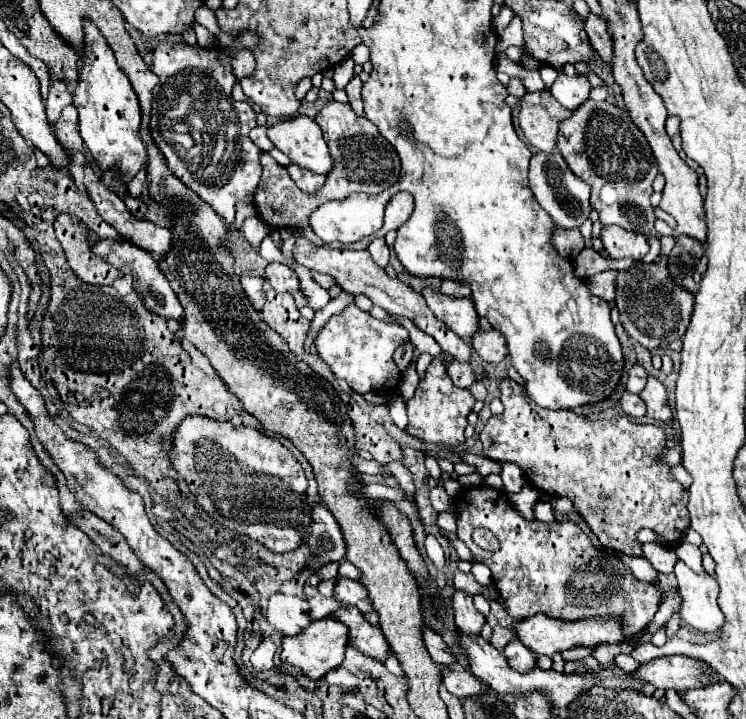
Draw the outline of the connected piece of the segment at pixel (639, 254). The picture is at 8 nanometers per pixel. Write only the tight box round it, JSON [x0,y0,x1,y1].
[601,226,649,260]

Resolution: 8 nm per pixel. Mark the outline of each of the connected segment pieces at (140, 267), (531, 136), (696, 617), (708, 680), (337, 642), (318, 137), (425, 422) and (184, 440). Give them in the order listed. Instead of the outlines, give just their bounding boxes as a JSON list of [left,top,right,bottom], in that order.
[[93,240,185,322],[517,88,573,152],[675,560,725,632],[635,656,715,690],[281,618,349,680],[267,116,333,176],[407,358,475,446],[169,416,311,552]]

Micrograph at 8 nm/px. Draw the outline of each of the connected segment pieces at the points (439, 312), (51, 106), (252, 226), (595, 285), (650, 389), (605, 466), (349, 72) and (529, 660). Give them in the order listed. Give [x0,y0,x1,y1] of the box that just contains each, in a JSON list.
[[423,288,477,340],[45,80,73,126],[241,216,267,246],[587,270,615,302],[639,378,673,422],[479,378,689,556],[334,58,355,89],[503,640,535,672]]

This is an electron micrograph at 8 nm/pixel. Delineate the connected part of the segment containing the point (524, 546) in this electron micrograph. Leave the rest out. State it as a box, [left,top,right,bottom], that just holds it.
[455,488,661,640]

